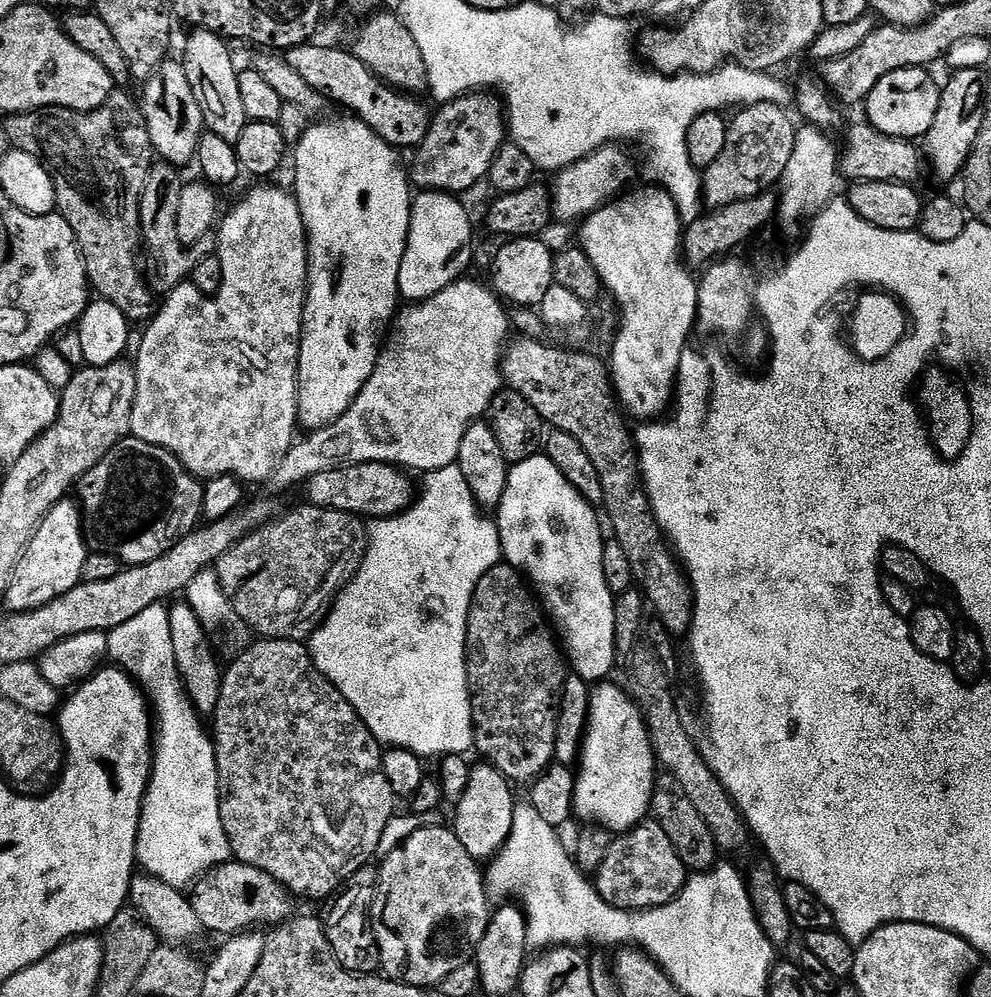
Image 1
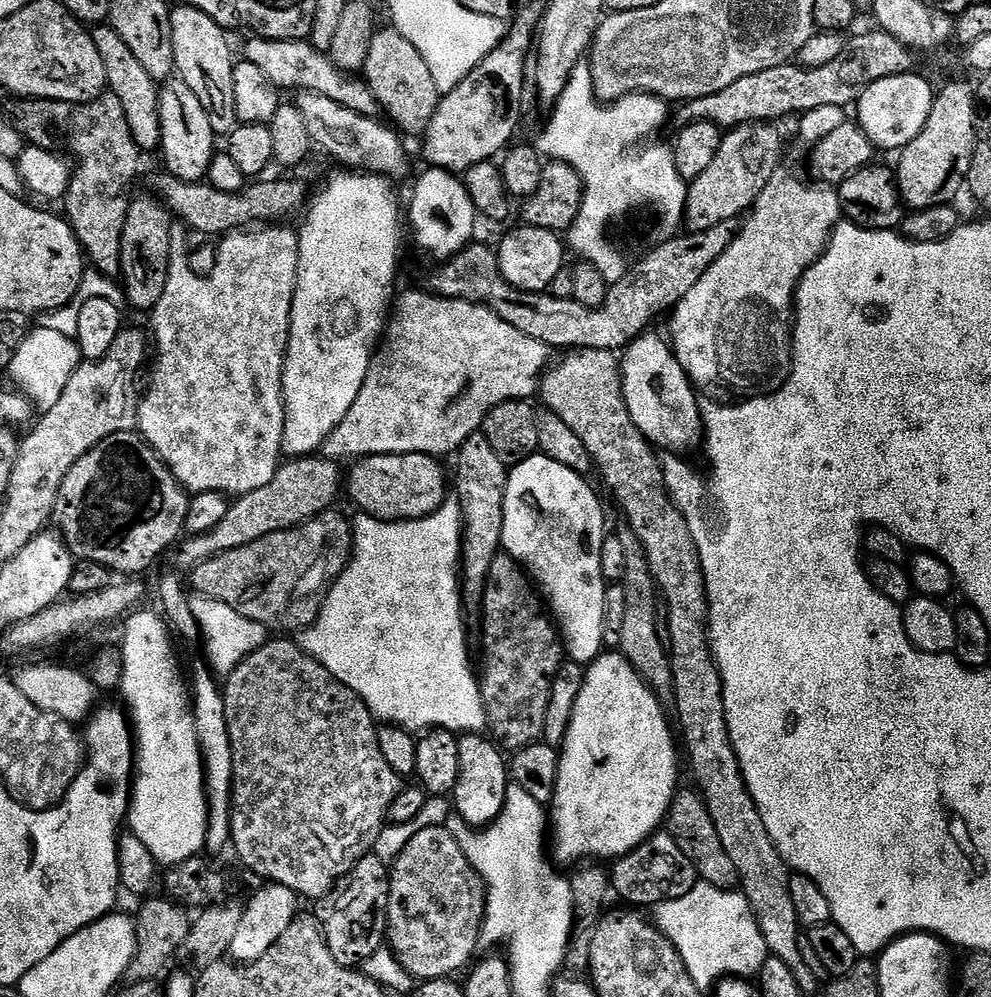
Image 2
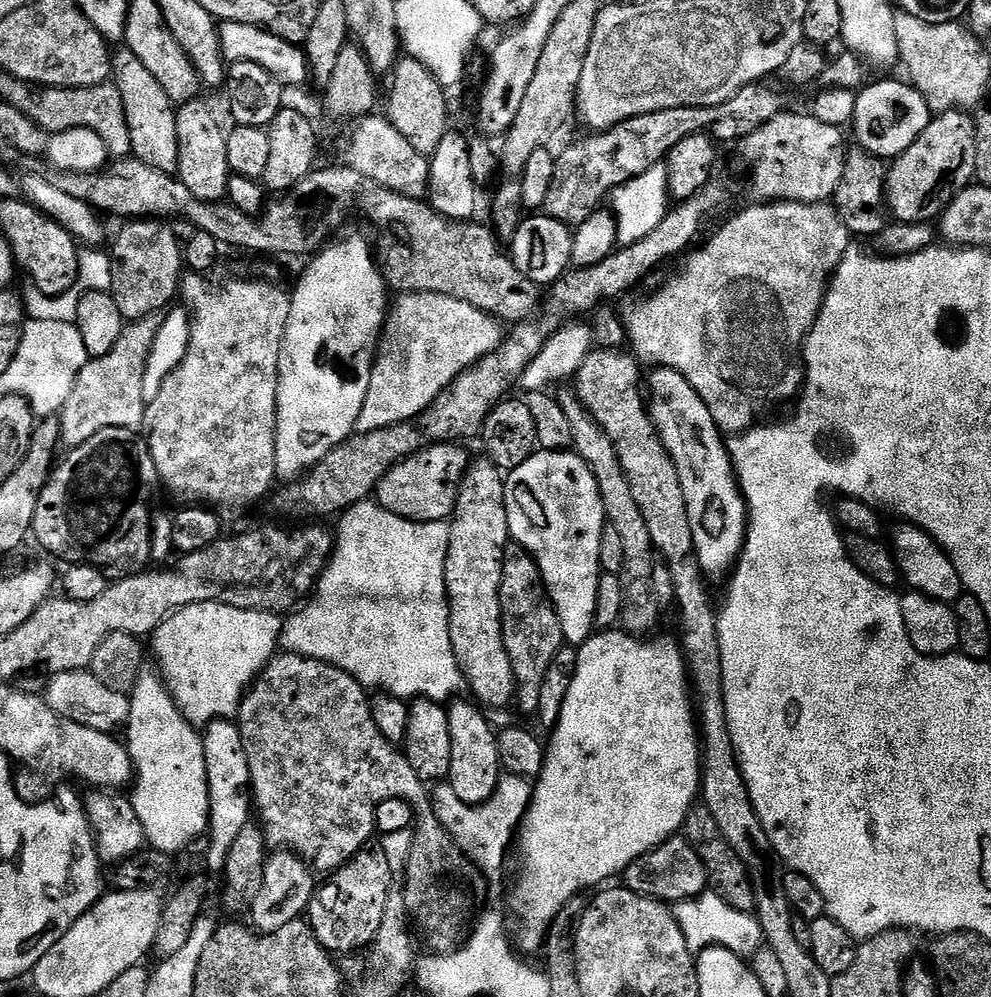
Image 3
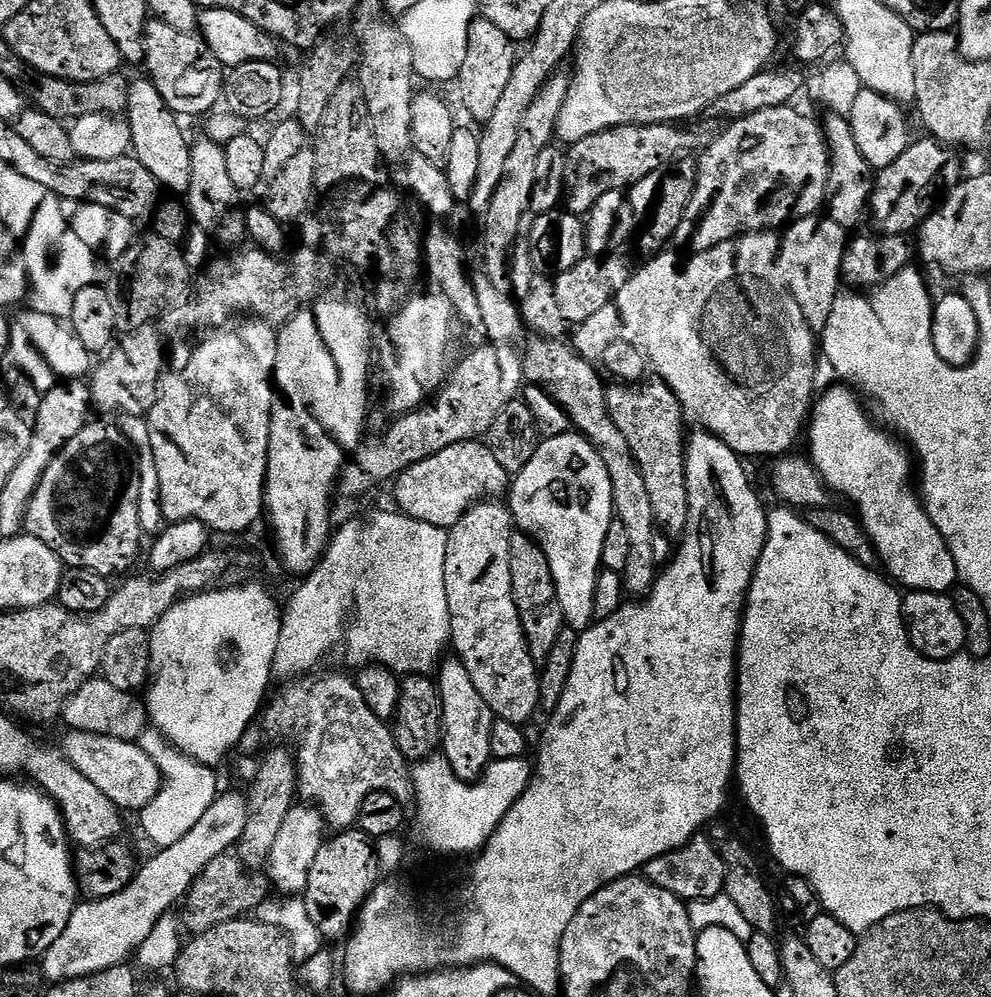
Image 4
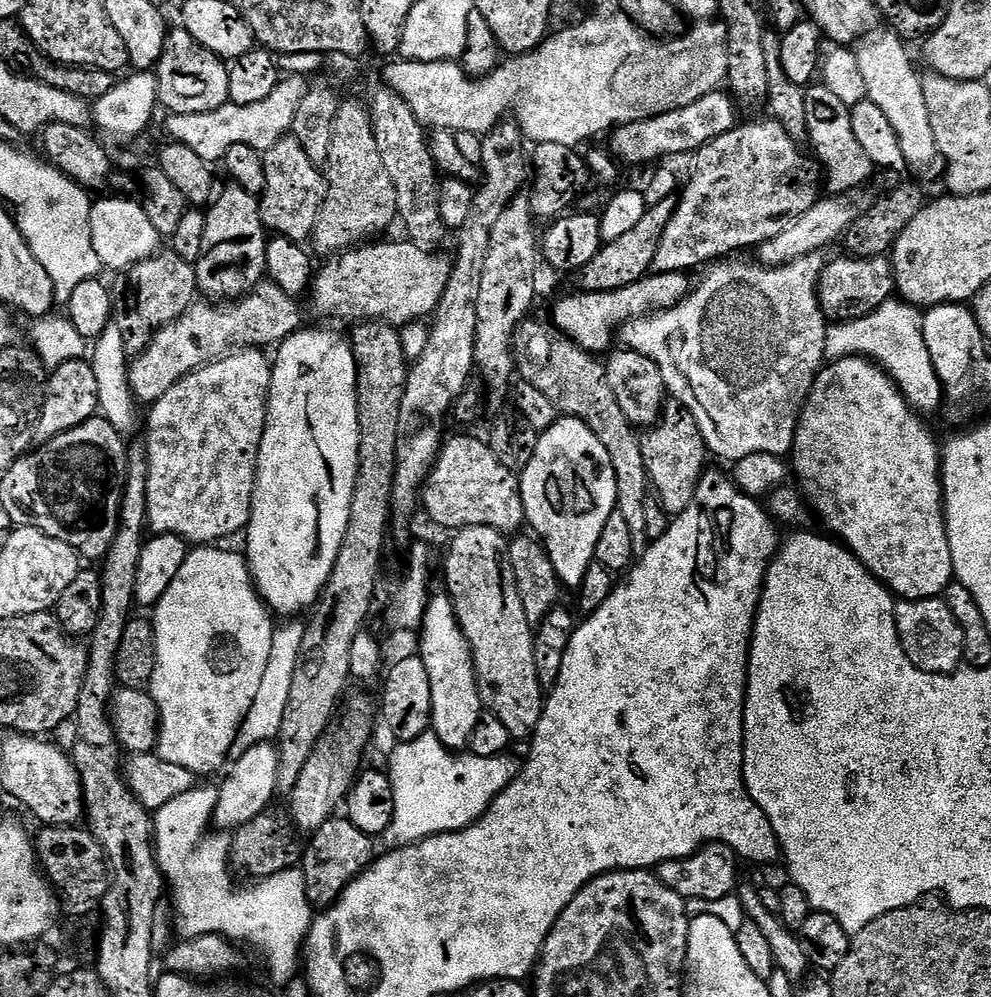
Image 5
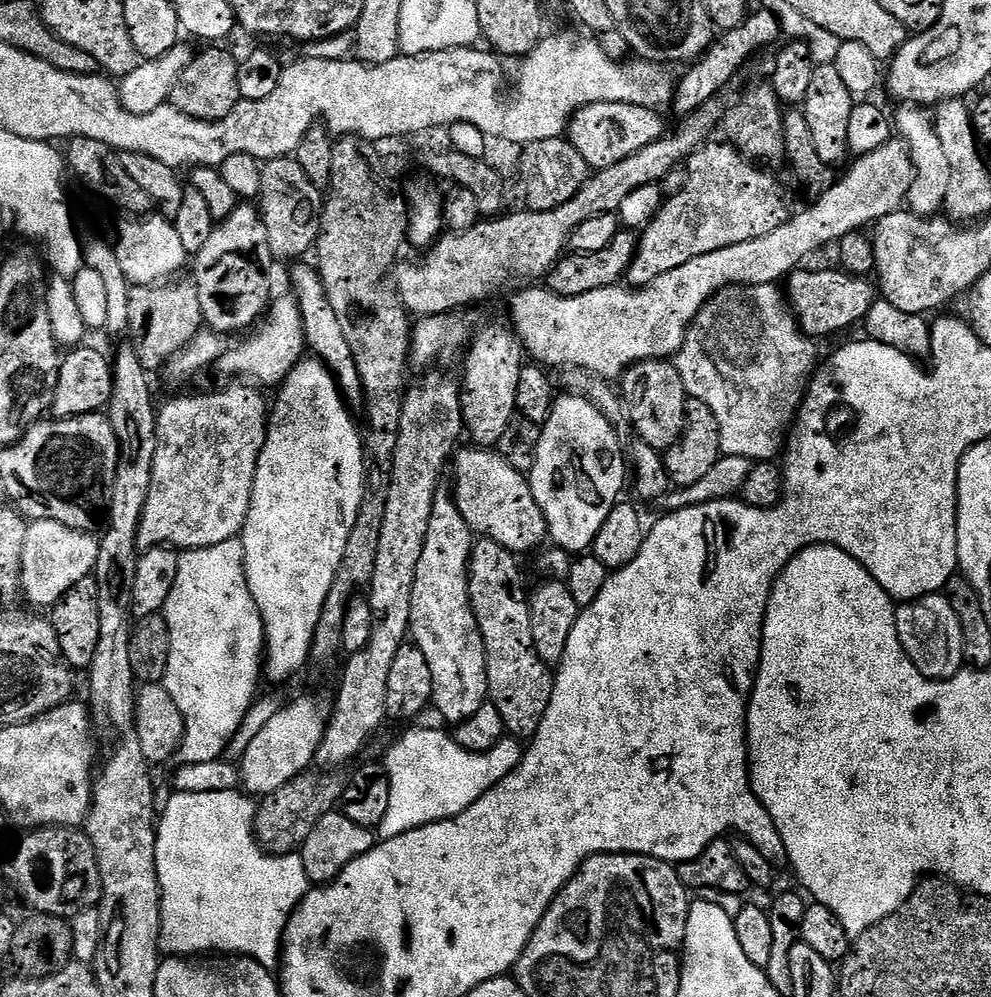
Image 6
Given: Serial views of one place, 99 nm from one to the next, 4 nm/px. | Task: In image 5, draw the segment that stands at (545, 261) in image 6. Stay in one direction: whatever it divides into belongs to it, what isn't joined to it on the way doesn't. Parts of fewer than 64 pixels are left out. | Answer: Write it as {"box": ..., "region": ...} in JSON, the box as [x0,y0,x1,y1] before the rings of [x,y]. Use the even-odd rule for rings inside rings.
{"box":[310,238,453,326],"region":[[[401,238],[397,244],[376,243],[380,242],[368,242],[325,259],[328,261],[321,268],[319,265],[310,289],[313,306],[328,316],[341,316],[351,322],[383,320],[385,324],[393,326],[407,326],[431,317],[438,302],[442,302],[442,294],[446,294],[453,257],[443,256],[440,250],[418,246],[407,238]]]}

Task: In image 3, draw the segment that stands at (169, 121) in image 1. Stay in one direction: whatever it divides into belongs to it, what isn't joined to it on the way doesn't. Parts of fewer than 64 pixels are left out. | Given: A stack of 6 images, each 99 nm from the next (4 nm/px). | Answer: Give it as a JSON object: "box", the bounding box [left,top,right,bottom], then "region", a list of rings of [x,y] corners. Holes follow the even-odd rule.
{"box":[176,98,233,201],"region":[[[197,98],[181,104],[176,110],[178,126],[178,175],[180,181],[199,200],[223,201],[228,194],[228,178],[233,175],[226,159],[225,129],[220,129],[216,116]]]}

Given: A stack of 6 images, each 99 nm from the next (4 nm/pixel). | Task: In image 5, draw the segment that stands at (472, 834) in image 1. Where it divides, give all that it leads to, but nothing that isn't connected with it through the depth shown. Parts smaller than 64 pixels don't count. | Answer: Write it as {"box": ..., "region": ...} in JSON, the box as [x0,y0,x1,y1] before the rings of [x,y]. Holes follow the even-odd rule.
{"box":[418,590,486,749],"region":[[[440,590],[437,596],[435,593],[429,599],[428,605],[424,607],[424,618],[420,622],[418,635],[418,655],[430,677],[431,735],[439,738],[450,749],[467,749],[474,730],[478,727],[478,718],[484,715],[486,709],[478,690],[472,647],[466,640],[466,634],[462,634],[462,626],[447,591]]]}

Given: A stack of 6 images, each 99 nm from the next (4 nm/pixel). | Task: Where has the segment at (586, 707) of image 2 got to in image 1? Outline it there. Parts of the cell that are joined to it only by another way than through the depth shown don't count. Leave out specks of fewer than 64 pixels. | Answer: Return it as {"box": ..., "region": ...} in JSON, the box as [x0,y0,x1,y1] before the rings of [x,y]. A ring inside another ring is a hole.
{"box":[573,682,658,834],"region":[[[600,682],[592,688],[588,723],[578,753],[573,813],[613,834],[628,832],[649,815],[658,765],[638,706],[623,687]]]}

